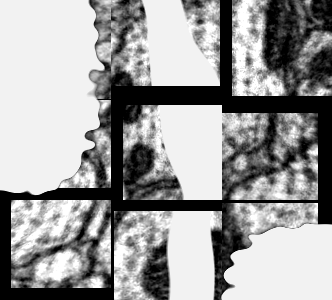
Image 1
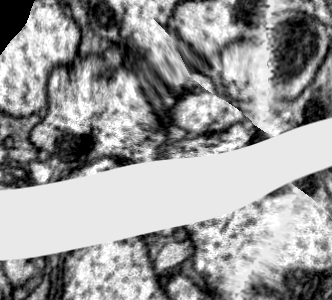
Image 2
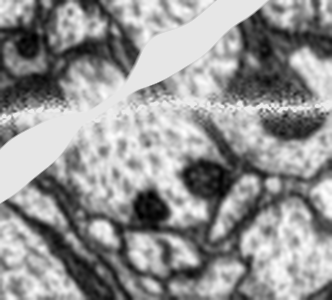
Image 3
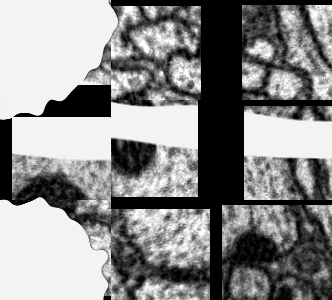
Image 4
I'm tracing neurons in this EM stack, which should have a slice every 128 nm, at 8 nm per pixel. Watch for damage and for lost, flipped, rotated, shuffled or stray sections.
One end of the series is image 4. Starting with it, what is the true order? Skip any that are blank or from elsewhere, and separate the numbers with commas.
4, 3, 1, 2

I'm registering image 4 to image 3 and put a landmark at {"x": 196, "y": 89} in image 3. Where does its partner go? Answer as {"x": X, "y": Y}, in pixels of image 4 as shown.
{"x": 103, "y": 234}

